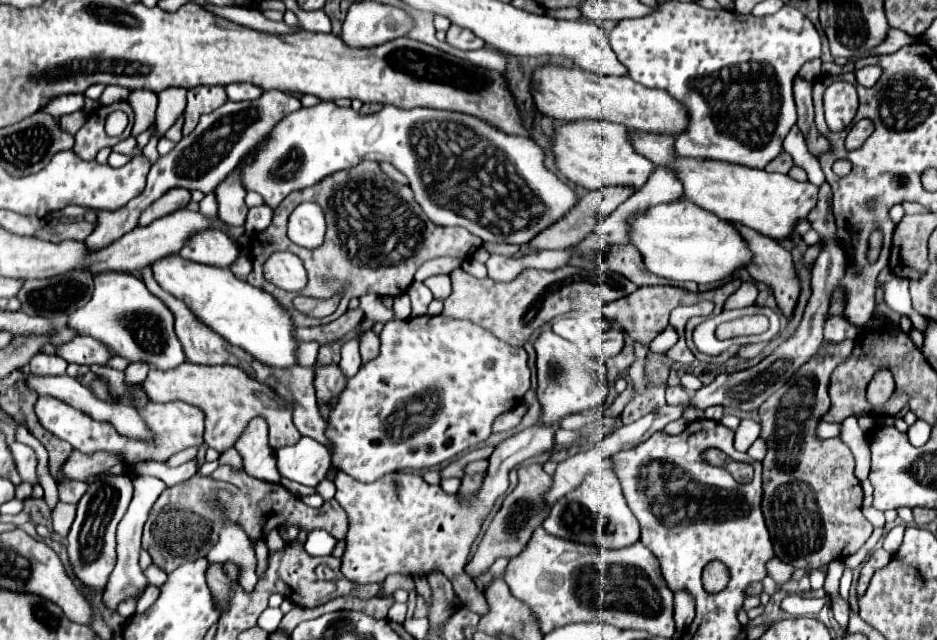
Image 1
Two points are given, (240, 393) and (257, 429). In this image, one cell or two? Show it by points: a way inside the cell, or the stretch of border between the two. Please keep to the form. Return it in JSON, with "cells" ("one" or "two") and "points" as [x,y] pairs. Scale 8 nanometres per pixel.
{"cells":"two","points":[[233,447],[243,429],[246,429],[247,425],[251,422],[251,419],[261,416],[267,420],[268,442],[271,449],[275,451]]}

